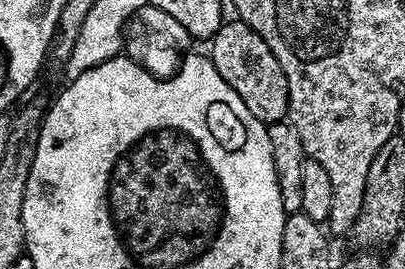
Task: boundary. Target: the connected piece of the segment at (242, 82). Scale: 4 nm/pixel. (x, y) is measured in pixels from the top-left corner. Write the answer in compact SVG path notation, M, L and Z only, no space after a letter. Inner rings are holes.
M240 19L226 20L212 36L209 58L222 80L244 102L253 117L265 124L282 122L287 116L288 85L276 57L264 39Z

